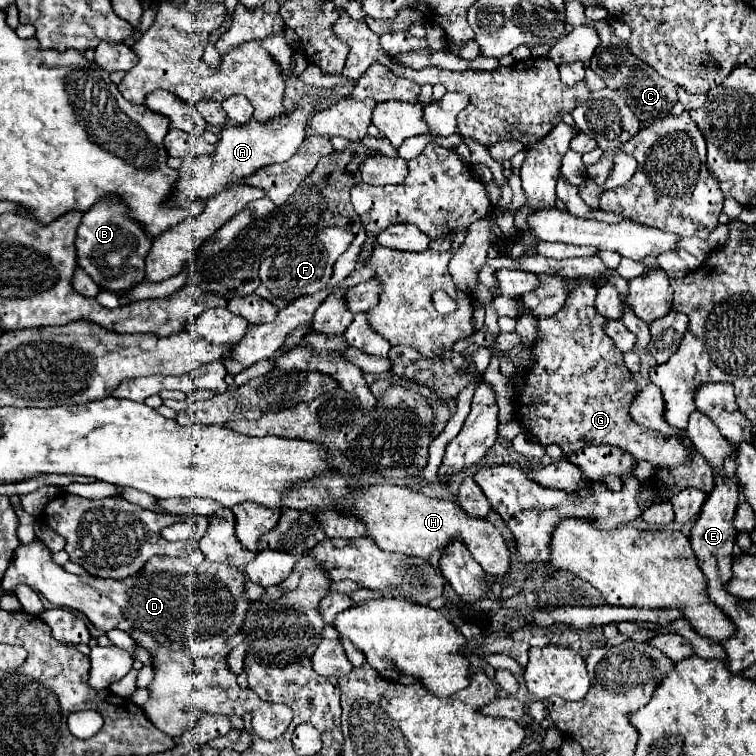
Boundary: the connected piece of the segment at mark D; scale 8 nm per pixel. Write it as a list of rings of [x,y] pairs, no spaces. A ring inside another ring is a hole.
[[[33,539],[31,543],[21,543],[15,549],[15,559],[9,563],[7,573],[3,577],[3,589],[13,591],[19,583],[27,583],[31,589],[39,591],[47,601],[51,601],[57,607],[69,607],[77,609],[87,619],[107,633],[109,629],[123,629],[127,631],[137,645],[147,647],[153,655],[153,669],[155,677],[149,685],[151,697],[143,705],[145,715],[151,719],[155,727],[165,731],[167,735],[181,737],[185,731],[189,731],[201,713],[215,713],[215,715],[245,715],[261,709],[259,697],[251,689],[241,689],[237,685],[237,679],[233,673],[229,673],[225,657],[229,653],[225,641],[235,635],[245,619],[245,611],[249,607],[249,601],[245,597],[245,575],[237,567],[229,565],[211,565],[205,563],[203,569],[197,573],[197,567],[191,567],[181,557],[153,557],[145,567],[123,581],[109,581],[109,579],[97,579],[97,577],[77,577],[67,573],[61,565],[57,565],[49,553],[49,547]]]

